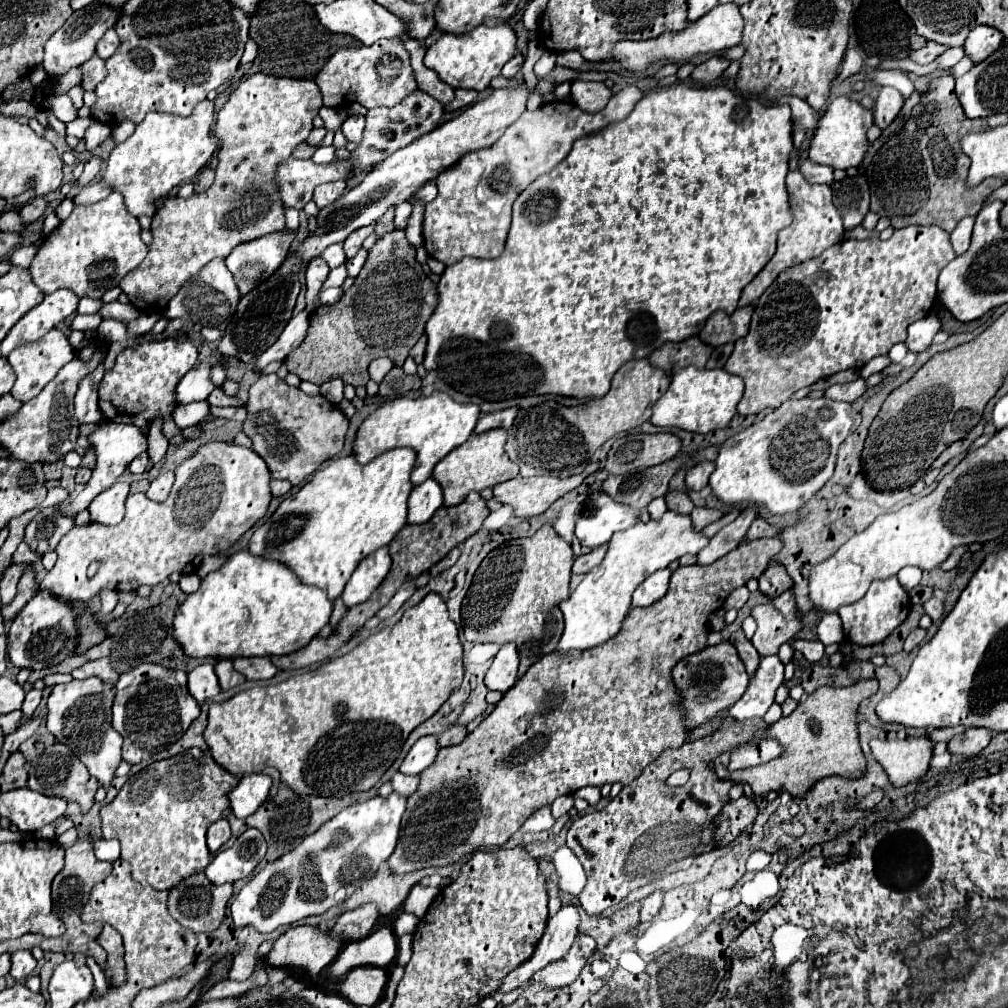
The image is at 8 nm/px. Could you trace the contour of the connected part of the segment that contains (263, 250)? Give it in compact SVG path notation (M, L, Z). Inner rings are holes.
M283 229L255 241L241 243L233 249L233 253L225 259L225 265L233 273L241 295L247 295L259 283L259 279L265 281L269 275L273 275L273 271L287 257L293 237L295 233Z

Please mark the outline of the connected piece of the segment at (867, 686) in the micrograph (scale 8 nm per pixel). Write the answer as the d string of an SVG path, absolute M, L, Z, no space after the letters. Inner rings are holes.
M867 679L843 689L819 687L817 691L801 699L789 717L781 717L777 723L765 729L765 737L775 737L781 745L781 757L757 767L729 771L729 753L721 753L719 757L709 761L709 767L717 773L717 777L725 781L751 785L757 797L767 797L767 793L771 791L787 791L793 797L801 797L817 779L833 773L843 777L859 777L865 769L865 757L859 747L855 717L859 703L873 693L877 693L877 679Z

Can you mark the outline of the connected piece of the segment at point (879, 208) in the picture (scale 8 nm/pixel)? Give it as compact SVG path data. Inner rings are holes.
M951 75L931 79L929 89L921 93L921 101L913 107L905 127L887 139L873 157L873 163L865 169L871 187L871 211L887 217L895 229L907 225L937 225L949 233L965 215L977 215L985 197L1005 183L1003 179L989 179L977 187L965 187L971 161L961 151L959 137L985 127L985 121L965 117Z

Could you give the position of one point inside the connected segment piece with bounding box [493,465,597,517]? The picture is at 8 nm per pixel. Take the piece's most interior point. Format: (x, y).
(529, 496)

